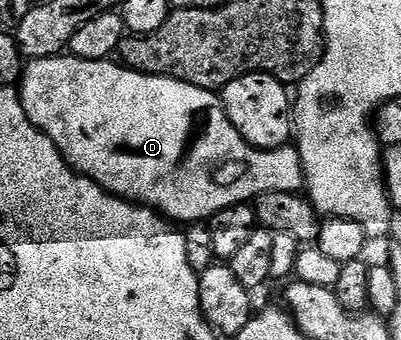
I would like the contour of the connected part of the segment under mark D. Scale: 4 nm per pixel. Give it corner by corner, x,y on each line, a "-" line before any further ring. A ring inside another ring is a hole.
61,54
47,56
41,60
28,60
18,81
18,91
22,106
26,110
26,118
30,118
30,122
39,132
48,135
50,142
54,142
54,146
64,155
64,160
71,168
76,169
81,176
87,176
105,192
119,196
121,200
139,202
143,207
151,208
153,212
169,221
181,220
181,225
184,226
193,222
204,222
226,206
247,204
255,201
257,196
264,196
267,192
299,193
305,187
304,167
300,161
299,151
295,147
255,148
253,144
247,144
224,112
223,99
215,92
206,91
205,88
190,86
186,82
165,76
147,76
134,71
133,68
125,68
123,63
113,62
111,59
83,60
71,54

